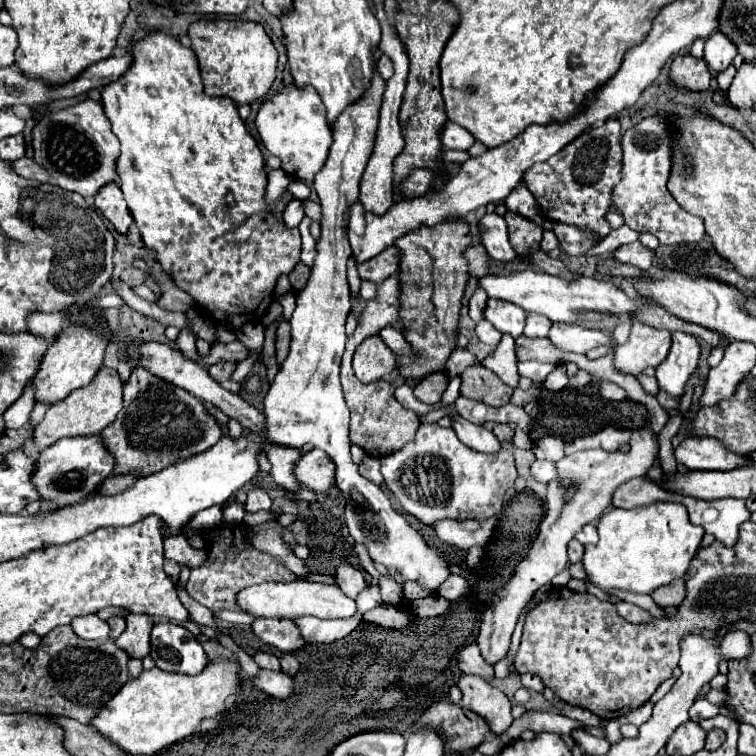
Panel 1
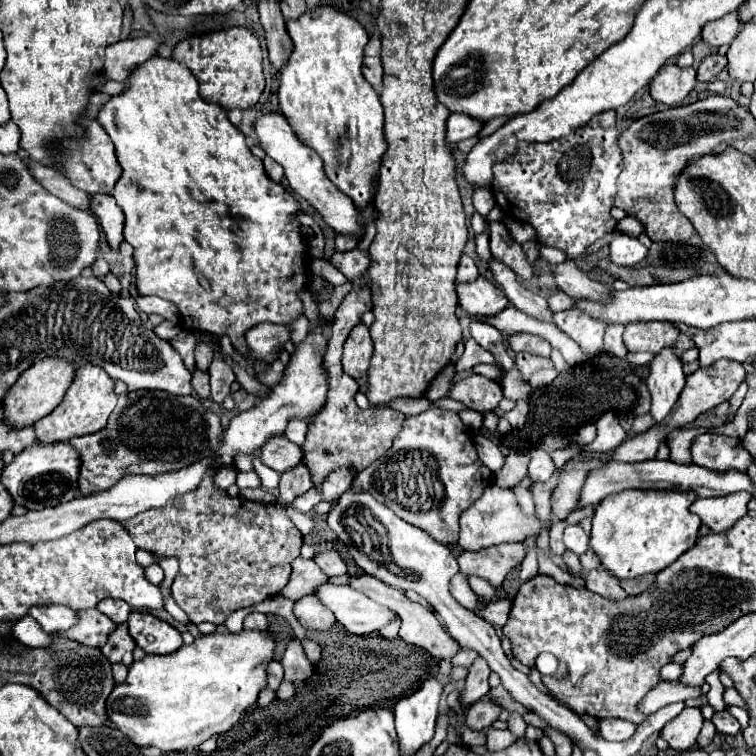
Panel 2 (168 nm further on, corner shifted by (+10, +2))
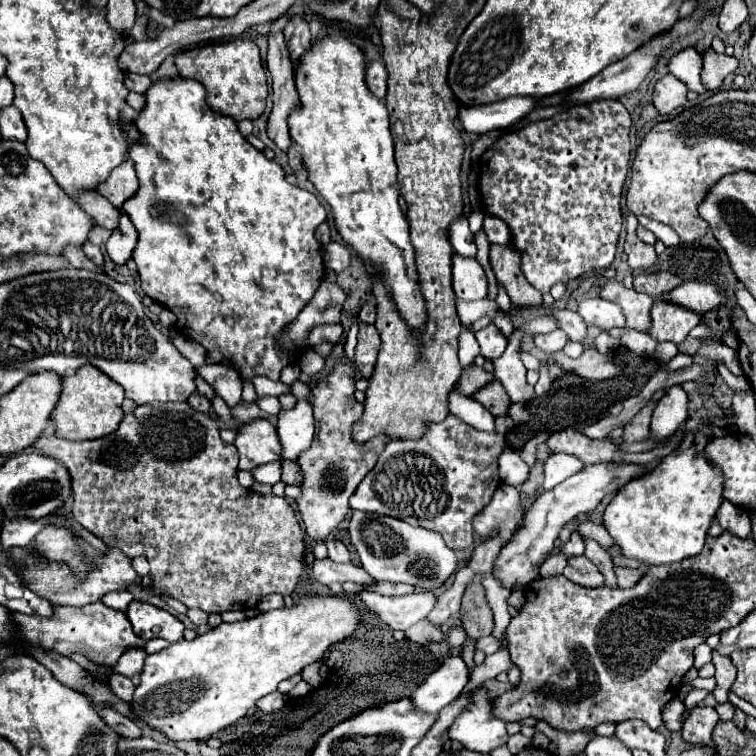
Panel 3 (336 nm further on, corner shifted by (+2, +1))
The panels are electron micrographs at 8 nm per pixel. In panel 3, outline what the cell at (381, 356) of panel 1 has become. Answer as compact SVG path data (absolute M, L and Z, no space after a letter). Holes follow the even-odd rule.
M358 324L358 346L356 346L356 368L362 378L370 378L380 348L380 334L374 324Z

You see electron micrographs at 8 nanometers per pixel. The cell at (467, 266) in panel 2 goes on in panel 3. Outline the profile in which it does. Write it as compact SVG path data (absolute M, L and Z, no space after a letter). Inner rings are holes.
M456 218L456 222L448 228L448 238L452 242L452 248L462 254L462 256L476 256L476 244L474 244L474 236L468 228L468 220L464 218Z

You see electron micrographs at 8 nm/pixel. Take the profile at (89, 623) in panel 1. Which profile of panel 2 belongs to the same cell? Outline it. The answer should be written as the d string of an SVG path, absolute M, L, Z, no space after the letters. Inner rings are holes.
M48 605L48 607L32 607L30 615L40 623L40 627L46 633L54 635L76 625L78 611L72 611L66 605Z

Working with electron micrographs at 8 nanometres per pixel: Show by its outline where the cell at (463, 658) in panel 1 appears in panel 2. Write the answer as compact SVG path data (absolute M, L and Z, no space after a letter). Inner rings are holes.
M370 575L352 577L350 587L362 591L362 593L368 595L370 599L374 599L376 603L386 605L386 607L390 607L392 611L396 611L396 613L400 615L400 619L402 619L402 625L400 625L400 633L398 633L398 635L400 635L404 641L414 643L414 645L426 649L432 657L438 657L438 659L450 659L450 657L454 657L454 655L462 649L460 643L454 641L454 639L450 637L450 633L440 625L440 621L436 619L436 615L434 615L430 609L422 607L420 603L412 603L410 599L406 599L406 595L404 595L400 589L388 587L386 583L380 583L376 577L370 577Z

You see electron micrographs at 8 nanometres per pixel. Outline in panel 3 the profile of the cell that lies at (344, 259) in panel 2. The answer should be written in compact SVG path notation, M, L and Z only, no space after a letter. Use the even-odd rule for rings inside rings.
M330 242L322 250L322 258L324 258L326 268L330 268L334 272L342 272L350 264L350 250L344 244Z

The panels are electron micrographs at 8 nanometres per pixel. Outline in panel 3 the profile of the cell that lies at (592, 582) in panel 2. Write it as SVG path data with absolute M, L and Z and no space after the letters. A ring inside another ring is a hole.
M584 538L584 548L586 548L584 556L588 560L592 560L598 566L598 570L604 574L606 586L616 588L616 574L612 570L612 558L610 558L610 554L596 540L590 540L590 538Z

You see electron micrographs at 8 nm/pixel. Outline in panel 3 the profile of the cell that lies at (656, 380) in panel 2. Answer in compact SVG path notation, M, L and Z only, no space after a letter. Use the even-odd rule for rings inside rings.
M672 386L664 392L658 406L652 412L650 440L662 442L676 432L676 428L688 418L688 398L682 386Z

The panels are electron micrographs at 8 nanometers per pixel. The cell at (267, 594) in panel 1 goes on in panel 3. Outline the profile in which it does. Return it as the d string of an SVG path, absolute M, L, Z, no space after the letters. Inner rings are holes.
M364 590L360 592L360 600L364 602L368 612L376 614L392 630L408 630L430 614L438 598L432 590L406 596L380 596Z

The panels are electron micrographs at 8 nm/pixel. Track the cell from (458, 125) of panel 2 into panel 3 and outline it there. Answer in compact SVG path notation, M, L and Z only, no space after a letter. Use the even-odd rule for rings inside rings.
M506 98L504 102L492 102L488 106L462 106L462 128L472 134L486 134L490 130L506 128L520 122L536 108L532 98Z

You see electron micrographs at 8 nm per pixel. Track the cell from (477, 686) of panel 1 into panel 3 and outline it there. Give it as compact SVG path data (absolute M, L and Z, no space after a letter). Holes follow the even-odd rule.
M484 636L484 638L480 638L480 640L478 640L476 648L484 650L486 654L492 654L492 652L496 652L496 650L500 648L500 642L498 642L494 636Z

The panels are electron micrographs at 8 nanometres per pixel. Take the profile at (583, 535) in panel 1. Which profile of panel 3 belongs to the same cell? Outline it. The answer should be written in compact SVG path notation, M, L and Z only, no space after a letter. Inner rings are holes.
M574 532L572 536L570 536L570 540L560 548L560 552L566 556L566 558L574 558L574 556L580 556L582 552L584 552L584 542L582 542L582 538L580 538L580 534L578 532Z

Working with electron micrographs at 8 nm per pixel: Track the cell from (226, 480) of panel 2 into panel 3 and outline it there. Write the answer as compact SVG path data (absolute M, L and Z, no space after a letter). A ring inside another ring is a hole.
M258 418L236 430L236 448L240 456L240 470L252 470L260 464L280 460L280 440L276 426L270 420Z

